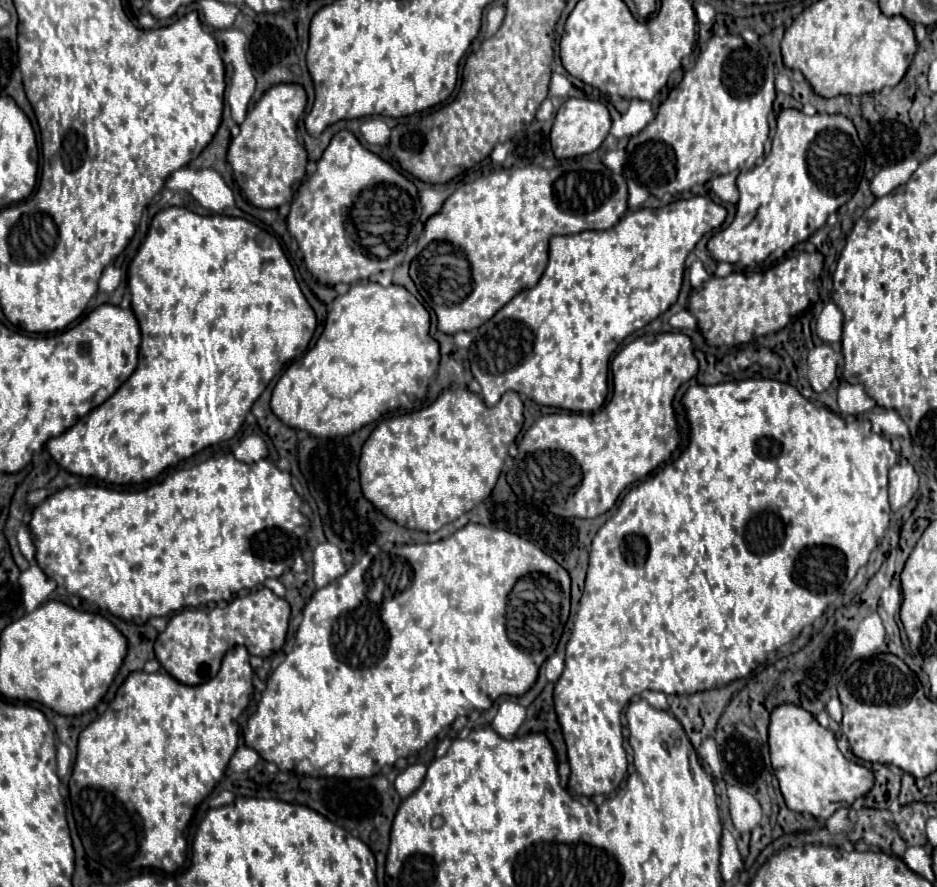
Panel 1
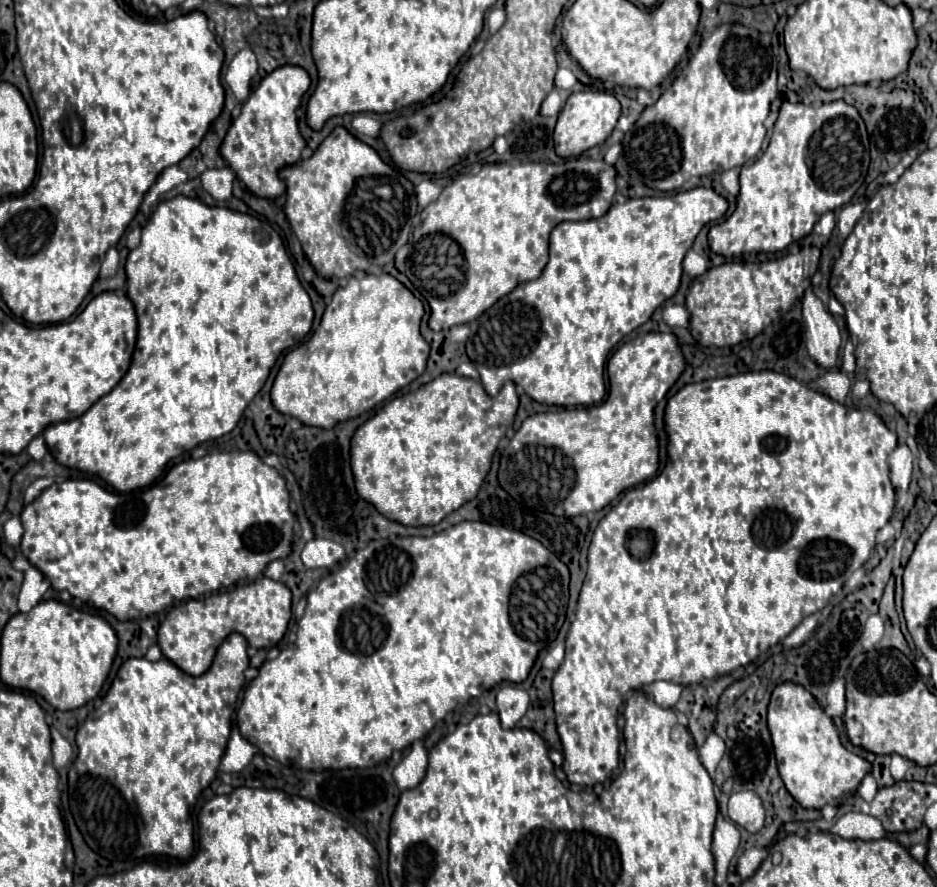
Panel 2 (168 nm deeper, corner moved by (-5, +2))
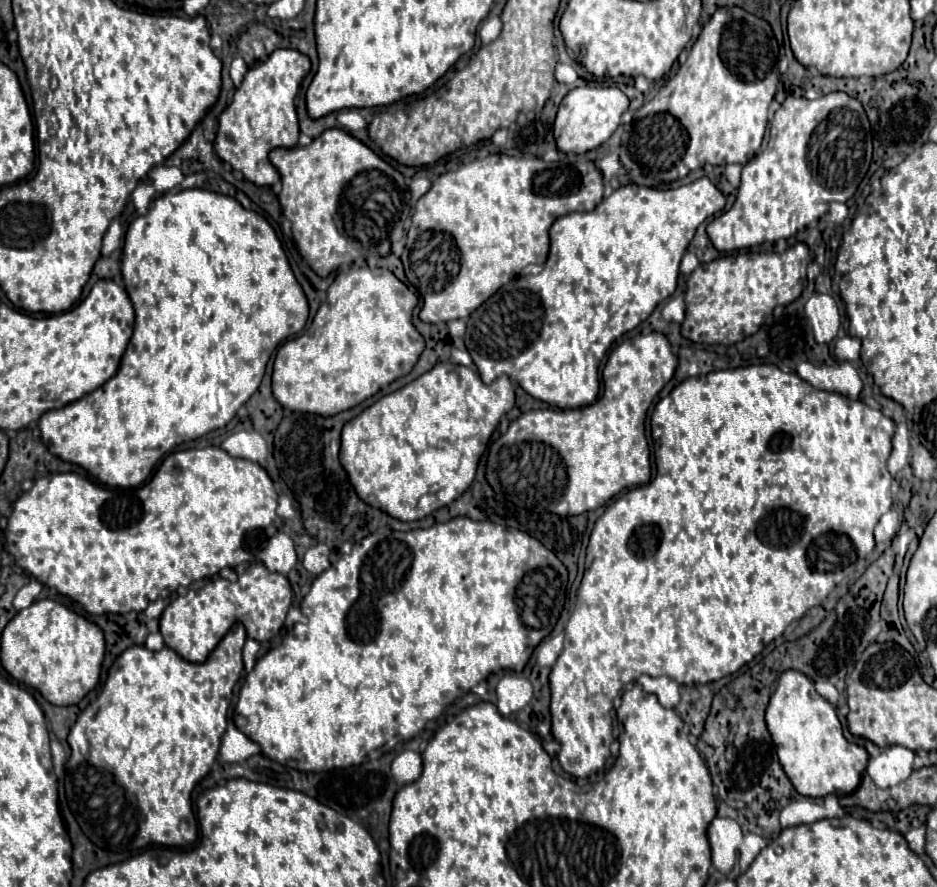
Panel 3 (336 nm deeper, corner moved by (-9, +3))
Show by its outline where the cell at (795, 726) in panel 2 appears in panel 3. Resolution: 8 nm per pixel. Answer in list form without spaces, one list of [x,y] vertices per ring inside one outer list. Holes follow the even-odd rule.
[[[788,669],[766,707],[766,727],[776,745],[776,755],[794,789],[806,797],[826,797],[828,793],[852,793],[868,765],[864,747],[846,741],[836,709],[814,689],[814,683],[800,671]]]

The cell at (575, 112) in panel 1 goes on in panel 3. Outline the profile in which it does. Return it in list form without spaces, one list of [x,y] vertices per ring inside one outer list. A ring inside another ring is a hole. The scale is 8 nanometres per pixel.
[[[576,87],[566,93],[558,107],[554,123],[554,139],[564,153],[586,153],[602,145],[620,125],[622,113],[628,109],[628,97],[618,87]]]

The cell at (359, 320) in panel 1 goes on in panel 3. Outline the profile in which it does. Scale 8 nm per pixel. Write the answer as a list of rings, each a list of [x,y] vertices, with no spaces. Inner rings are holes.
[[[362,267],[338,273],[334,283],[328,287],[328,299],[320,305],[312,325],[296,339],[286,341],[276,353],[272,373],[272,391],[276,401],[292,411],[330,417],[362,403],[378,393],[382,385],[410,373],[424,349],[424,339],[412,325],[412,309],[416,303],[418,297],[388,269]]]

